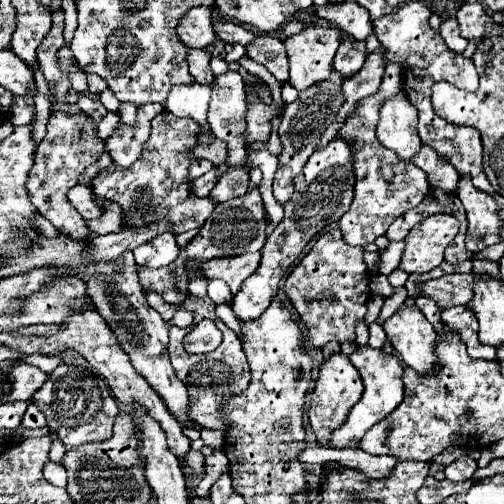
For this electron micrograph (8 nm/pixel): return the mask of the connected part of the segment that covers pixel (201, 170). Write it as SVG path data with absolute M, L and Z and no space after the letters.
M207 159L193 161L193 163L191 163L191 167L189 167L189 173L187 173L187 179L189 179L189 181L193 181L193 179L197 179L197 177L205 175L211 167L213 167L213 163L211 163L211 161L207 161Z

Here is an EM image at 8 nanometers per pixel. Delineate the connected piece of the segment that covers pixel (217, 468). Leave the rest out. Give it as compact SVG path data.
M213 451L213 455L209 455L205 459L205 477L201 479L201 483L196 488L196 493L201 497L206 497L209 494L209 487L221 477L223 471L227 471L229 461L225 457L223 451Z

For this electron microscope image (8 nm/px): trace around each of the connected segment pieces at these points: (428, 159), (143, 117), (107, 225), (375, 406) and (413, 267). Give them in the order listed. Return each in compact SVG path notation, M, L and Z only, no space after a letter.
M423 145L411 159L411 163L427 173L431 187L439 187L449 193L457 191L457 181L459 181L457 169L449 161L439 157L437 151L433 151L429 145Z
M147 103L137 109L137 125L119 125L113 137L107 141L107 151L113 159L113 163L121 167L129 167L141 153L141 147L145 145L149 137L149 125L155 115L165 111L163 105L157 103Z
M113 201L103 203L103 213L99 219L91 219L85 223L93 233L107 235L107 233L119 233L123 229L121 225L121 207L113 205Z
M369 345L357 347L351 355L349 355L353 367L359 371L365 391L363 397L359 399L359 403L351 409L345 425L341 425L341 429L337 429L337 433L333 433L333 447L335 449L357 449L361 437L367 433L367 429L371 429L375 423L379 423L381 419L385 419L393 409L399 407L399 403L403 401L403 361L397 359L395 355L387 355L383 353L383 349L371 349Z
M433 215L417 223L405 237L405 253L399 269L405 273L427 273L443 263L443 251L459 231L453 215Z

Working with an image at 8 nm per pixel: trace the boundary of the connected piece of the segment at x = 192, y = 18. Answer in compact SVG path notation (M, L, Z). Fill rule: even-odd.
M193 7L185 13L177 23L177 35L187 47L207 49L215 41L215 33L211 27L211 9L209 7Z

